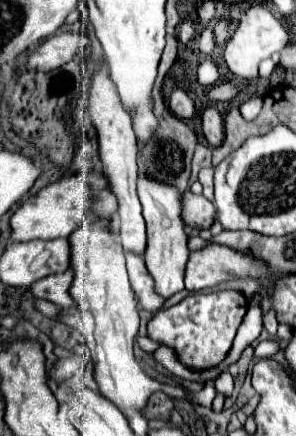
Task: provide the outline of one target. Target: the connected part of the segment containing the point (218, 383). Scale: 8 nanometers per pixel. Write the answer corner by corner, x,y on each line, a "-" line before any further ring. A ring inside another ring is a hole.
223,372
223,374
215,380
215,390
217,390
219,394
223,394
225,398
231,396
231,392
233,392
233,378
231,378
229,372

